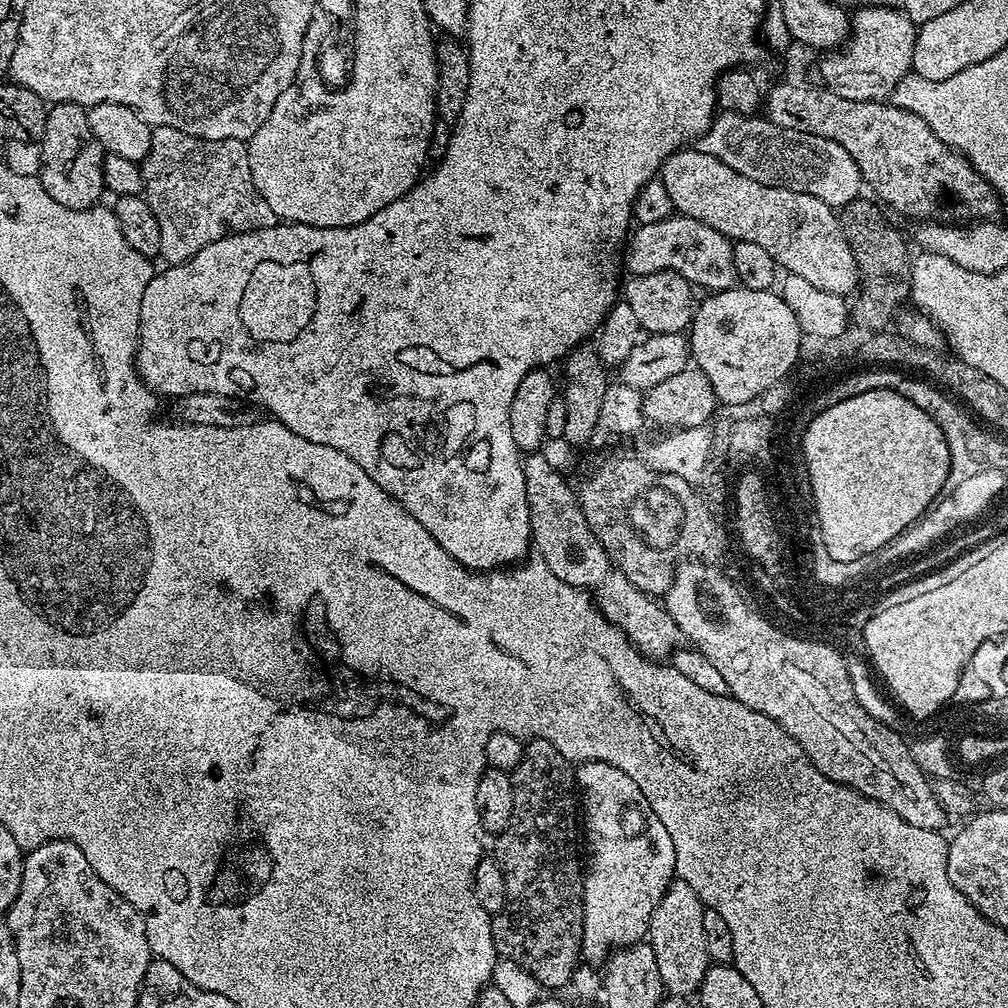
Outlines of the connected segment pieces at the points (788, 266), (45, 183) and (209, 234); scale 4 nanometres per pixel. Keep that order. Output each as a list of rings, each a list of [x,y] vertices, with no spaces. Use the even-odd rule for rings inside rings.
[[[692,146],[670,154],[660,168],[658,179],[679,215],[698,218],[698,222],[704,222],[733,242],[758,242],[787,275],[806,278],[818,290],[830,290],[830,294],[845,298],[857,291],[854,254],[846,242],[839,215],[822,198],[754,182],[754,178],[730,170],[726,162],[718,162],[718,158],[710,158],[710,154]]]
[[[54,104],[49,107],[48,117],[46,118],[46,130],[42,138],[38,141],[40,153],[42,154],[42,166],[38,177],[40,185],[62,206],[70,210],[86,212],[90,208],[97,207],[101,203],[100,195],[105,195],[104,187],[104,158],[105,150],[90,134],[90,122],[88,113],[79,104]]]
[[[170,126],[153,128],[150,150],[146,158],[139,161],[139,165],[144,183],[143,195],[150,210],[154,210],[154,218],[158,218],[158,226],[162,230],[159,259],[165,260],[165,265],[183,264],[198,254],[198,250],[210,246],[210,242],[218,242],[223,236],[230,236],[234,232],[262,230],[278,223],[274,210],[266,206],[262,194],[258,194],[254,186],[248,145],[243,140],[203,140]]]

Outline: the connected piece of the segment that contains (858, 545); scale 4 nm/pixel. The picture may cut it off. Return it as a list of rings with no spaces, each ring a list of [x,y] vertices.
[[[895,389],[870,390],[860,400],[842,402],[841,408],[832,408],[832,413],[815,420],[808,437],[802,447],[808,458],[810,479],[816,484],[826,551],[833,552],[839,560],[852,560],[860,552],[887,549],[896,536],[904,534],[929,511],[949,483],[950,446],[946,446],[938,422]]]

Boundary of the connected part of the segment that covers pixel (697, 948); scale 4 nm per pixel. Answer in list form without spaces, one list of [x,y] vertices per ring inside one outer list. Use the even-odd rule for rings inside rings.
[[[677,879],[650,918],[646,943],[654,950],[658,974],[662,974],[664,987],[671,995],[691,997],[699,993],[702,978],[706,978],[710,961],[706,954],[706,933],[702,930],[704,909],[698,894],[690,890],[685,880]]]

